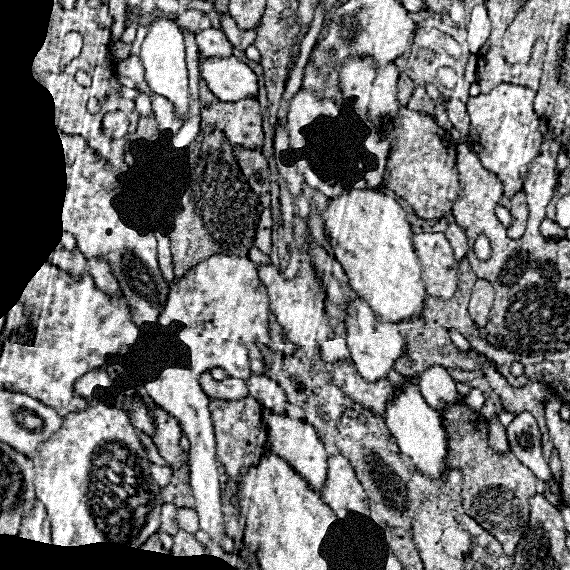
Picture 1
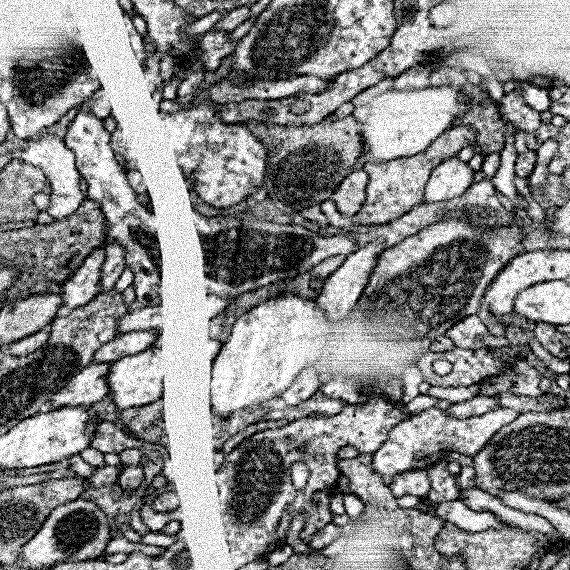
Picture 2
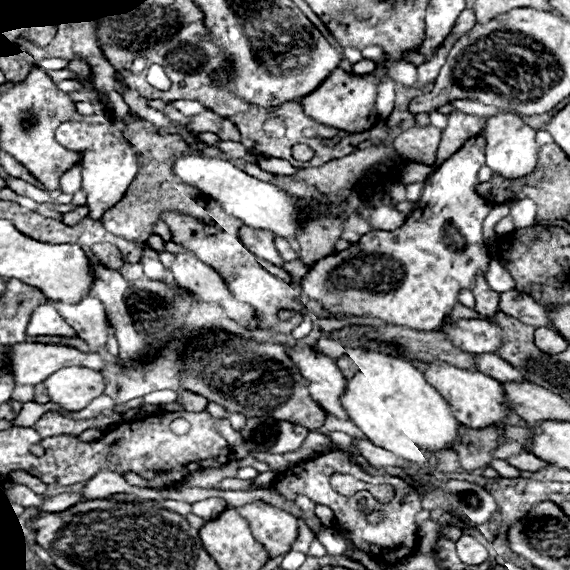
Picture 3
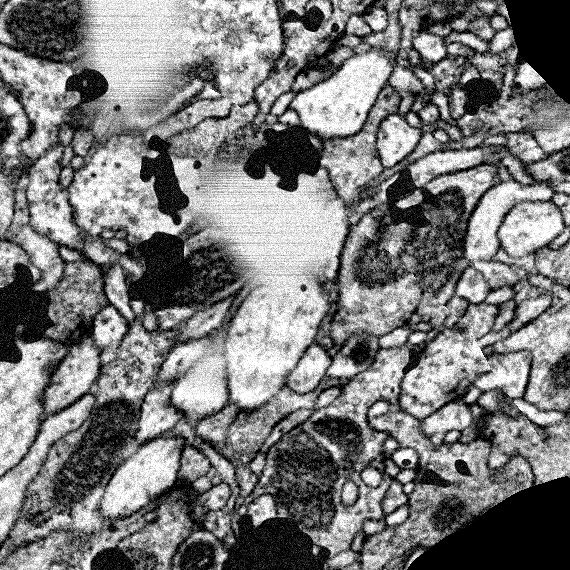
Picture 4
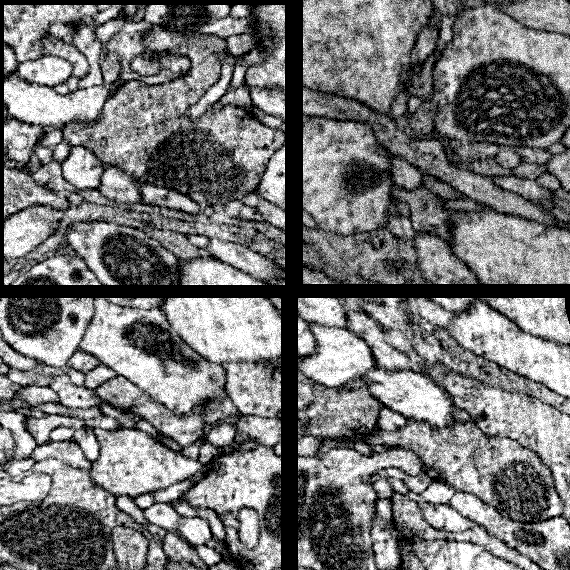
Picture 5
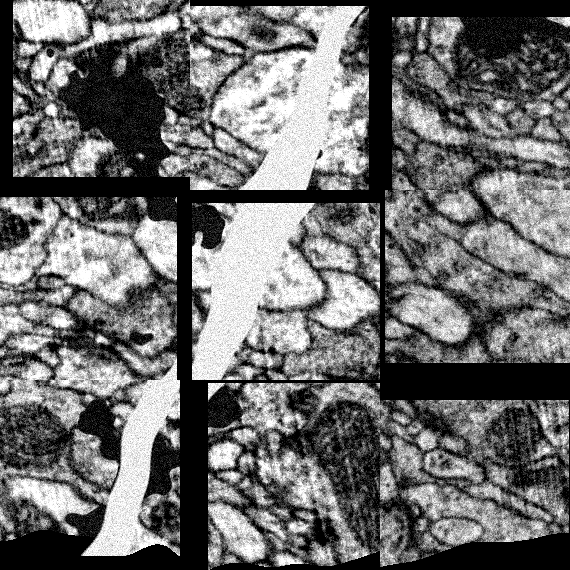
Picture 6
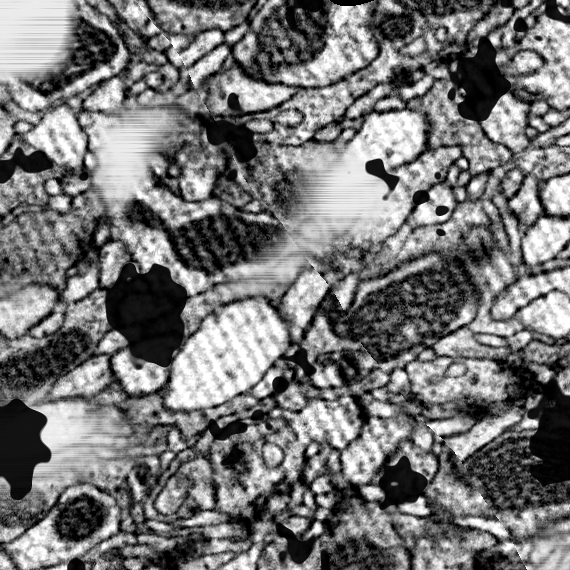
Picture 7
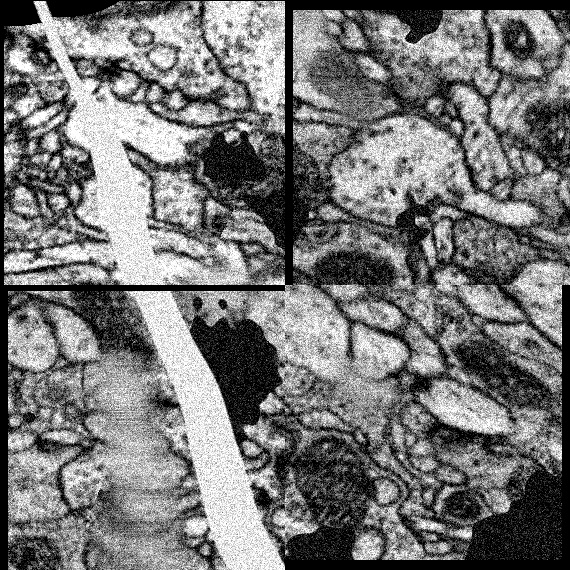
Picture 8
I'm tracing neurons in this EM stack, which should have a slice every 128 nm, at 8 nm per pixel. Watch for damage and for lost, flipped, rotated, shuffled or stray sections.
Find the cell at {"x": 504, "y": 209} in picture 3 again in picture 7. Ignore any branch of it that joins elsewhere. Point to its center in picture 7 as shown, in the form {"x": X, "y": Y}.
{"x": 101, "y": 236}

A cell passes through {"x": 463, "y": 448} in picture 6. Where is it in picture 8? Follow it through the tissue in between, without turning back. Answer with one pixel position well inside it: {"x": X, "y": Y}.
{"x": 448, "y": 475}

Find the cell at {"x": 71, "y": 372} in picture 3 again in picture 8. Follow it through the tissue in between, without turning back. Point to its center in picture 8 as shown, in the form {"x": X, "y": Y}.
{"x": 26, "y": 339}

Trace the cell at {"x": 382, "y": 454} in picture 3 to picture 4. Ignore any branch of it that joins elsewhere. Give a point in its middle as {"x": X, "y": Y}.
{"x": 305, "y": 379}

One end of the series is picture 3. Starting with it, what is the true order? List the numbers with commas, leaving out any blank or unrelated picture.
3, 7, 2, 4, 8, 1, 6, 5

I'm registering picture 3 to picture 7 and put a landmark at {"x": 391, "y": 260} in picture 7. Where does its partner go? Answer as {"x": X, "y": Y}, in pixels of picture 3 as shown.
{"x": 233, "y": 314}

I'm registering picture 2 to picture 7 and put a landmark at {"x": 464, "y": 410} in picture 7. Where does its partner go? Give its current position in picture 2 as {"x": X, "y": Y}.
{"x": 475, "y": 395}

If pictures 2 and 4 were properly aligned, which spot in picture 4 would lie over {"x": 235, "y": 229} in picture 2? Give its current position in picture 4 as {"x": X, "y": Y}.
{"x": 192, "y": 249}

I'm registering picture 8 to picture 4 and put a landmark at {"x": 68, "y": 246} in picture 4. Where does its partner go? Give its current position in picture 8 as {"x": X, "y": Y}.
{"x": 474, "y": 197}

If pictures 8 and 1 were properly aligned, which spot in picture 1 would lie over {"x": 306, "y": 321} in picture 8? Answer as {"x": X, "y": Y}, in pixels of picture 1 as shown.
{"x": 384, "y": 280}

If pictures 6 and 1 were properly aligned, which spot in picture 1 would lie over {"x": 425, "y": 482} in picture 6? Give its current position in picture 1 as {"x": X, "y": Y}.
{"x": 541, "y": 418}

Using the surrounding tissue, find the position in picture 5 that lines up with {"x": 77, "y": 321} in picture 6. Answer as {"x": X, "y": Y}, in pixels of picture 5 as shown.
{"x": 113, "y": 402}

